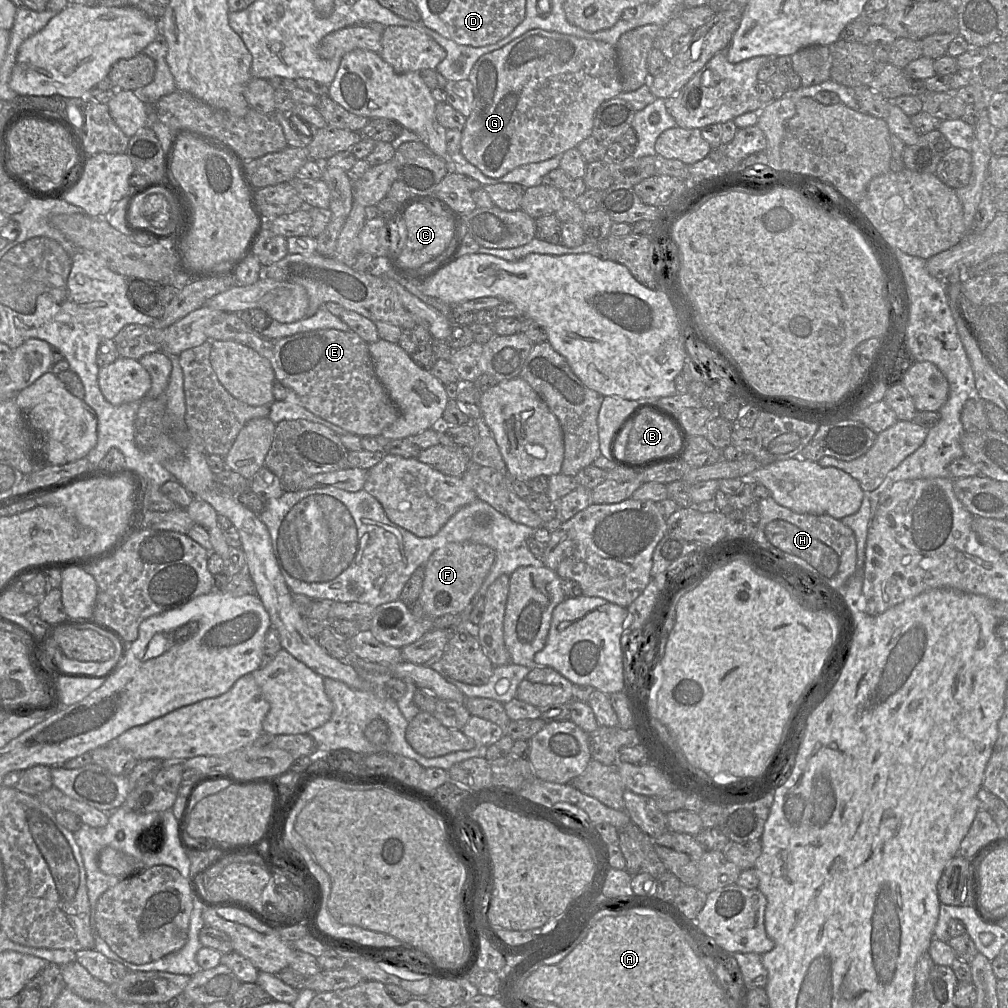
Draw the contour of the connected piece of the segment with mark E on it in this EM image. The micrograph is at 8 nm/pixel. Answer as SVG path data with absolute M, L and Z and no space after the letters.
M223 313L218 317L218 321L207 329L207 336L211 341L231 340L255 350L270 362L276 381L293 390L307 410L351 434L359 437L379 436L400 416L398 408L375 374L368 344L351 330L344 332L323 329L298 333L281 339L269 339L247 327L238 313Z

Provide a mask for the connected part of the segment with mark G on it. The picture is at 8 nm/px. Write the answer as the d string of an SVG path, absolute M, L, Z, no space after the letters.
M543 29L529 30L502 48L482 55L473 65L468 79L473 85L474 104L473 110L462 130L460 152L469 163L490 178L500 178L522 165L543 162L557 155L562 155L572 148L576 148L578 144L592 136L595 113L600 105L605 101L618 97L622 92L621 75L615 46L600 40L578 38L573 35Z

